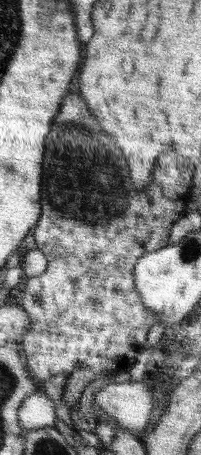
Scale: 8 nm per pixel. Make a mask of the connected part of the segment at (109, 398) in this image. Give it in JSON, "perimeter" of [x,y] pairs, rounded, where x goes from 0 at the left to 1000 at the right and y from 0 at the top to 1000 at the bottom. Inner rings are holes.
{"perimeter":[[[701,837],[552,842],[512,848],[463,877],[577,938],[637,945],[692,963],[761,938],[746,921],[766,895],[756,855]]]}

